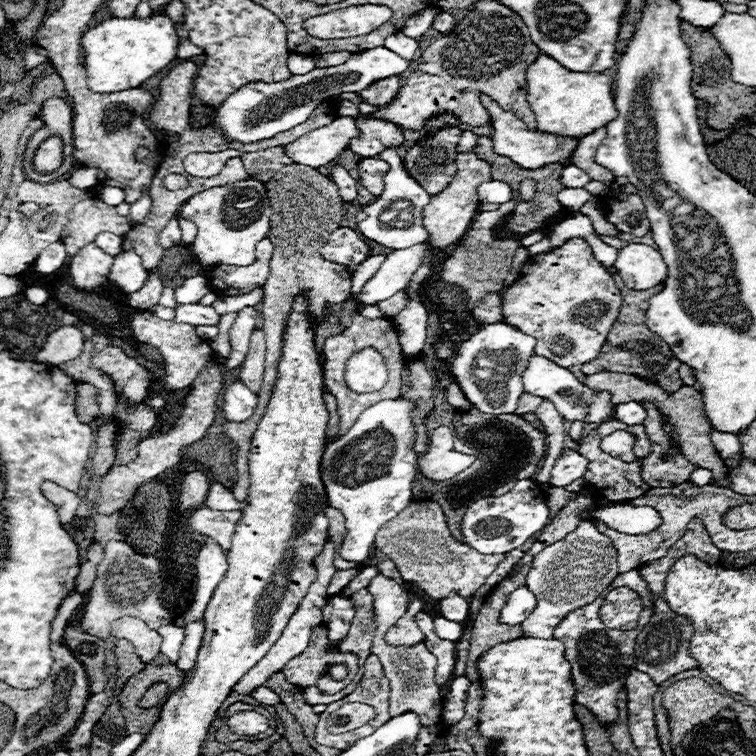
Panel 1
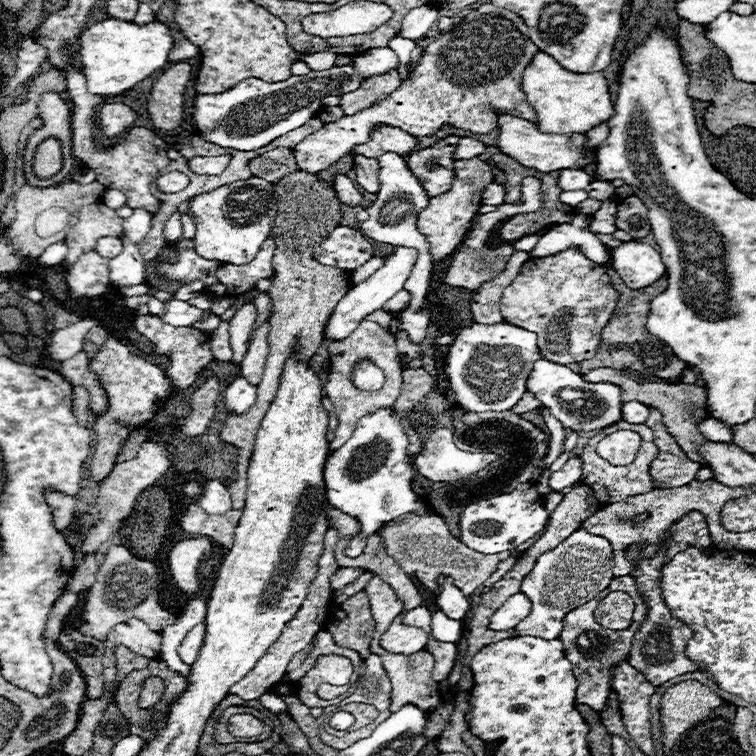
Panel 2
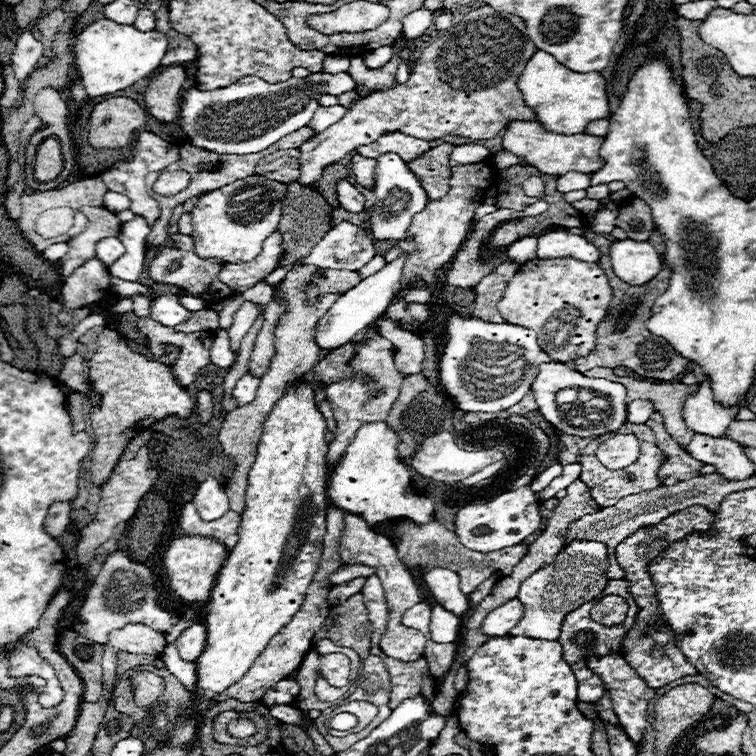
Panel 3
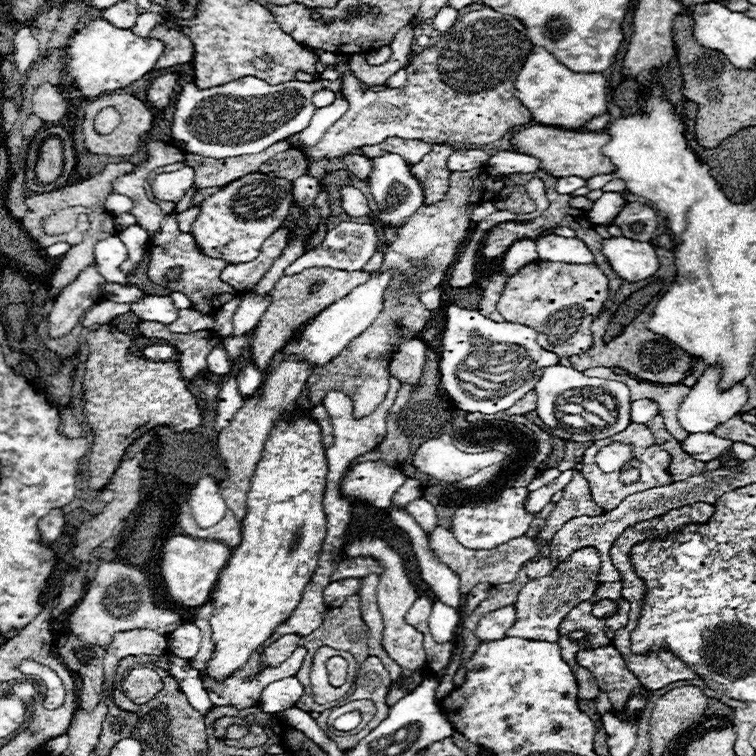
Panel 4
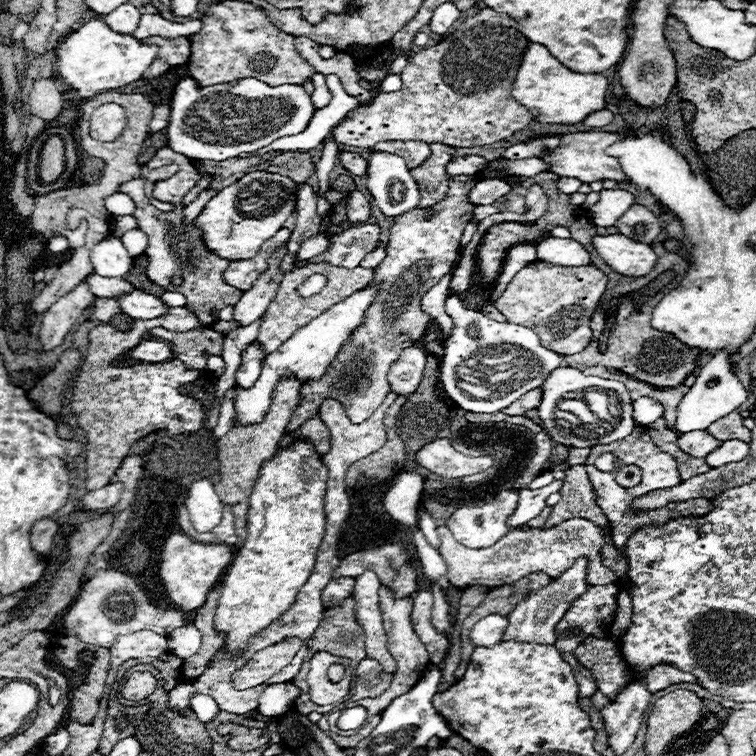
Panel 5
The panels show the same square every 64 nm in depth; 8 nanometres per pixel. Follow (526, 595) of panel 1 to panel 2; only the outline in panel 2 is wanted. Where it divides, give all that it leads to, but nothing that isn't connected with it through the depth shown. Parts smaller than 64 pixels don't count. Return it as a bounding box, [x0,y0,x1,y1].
[490,592,532,630]

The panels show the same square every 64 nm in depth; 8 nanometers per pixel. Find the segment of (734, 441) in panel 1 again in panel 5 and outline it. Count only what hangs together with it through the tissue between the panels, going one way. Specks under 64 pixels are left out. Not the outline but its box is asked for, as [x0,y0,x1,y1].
[676,352,748,432]

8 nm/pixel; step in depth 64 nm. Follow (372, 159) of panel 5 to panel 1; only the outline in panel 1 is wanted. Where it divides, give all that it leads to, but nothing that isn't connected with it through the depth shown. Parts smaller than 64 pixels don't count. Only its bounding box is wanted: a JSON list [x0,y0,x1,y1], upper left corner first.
[360,148,430,248]

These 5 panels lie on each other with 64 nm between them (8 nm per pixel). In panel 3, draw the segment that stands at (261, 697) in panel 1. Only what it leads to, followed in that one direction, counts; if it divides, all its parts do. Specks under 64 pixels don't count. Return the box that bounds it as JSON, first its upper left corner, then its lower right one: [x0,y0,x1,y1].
[268,706,302,724]

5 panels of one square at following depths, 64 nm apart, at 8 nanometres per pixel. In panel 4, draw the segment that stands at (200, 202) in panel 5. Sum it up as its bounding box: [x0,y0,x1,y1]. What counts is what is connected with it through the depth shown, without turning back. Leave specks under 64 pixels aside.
[178,206,198,232]

